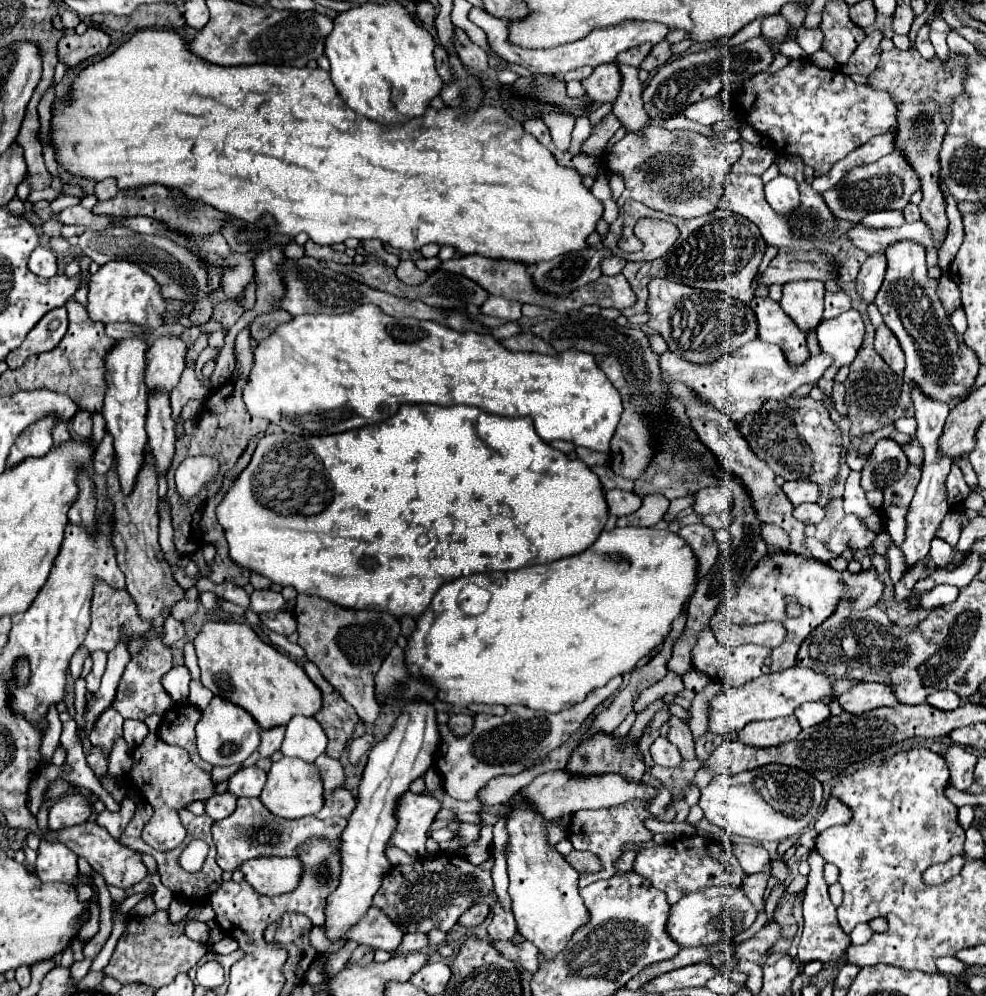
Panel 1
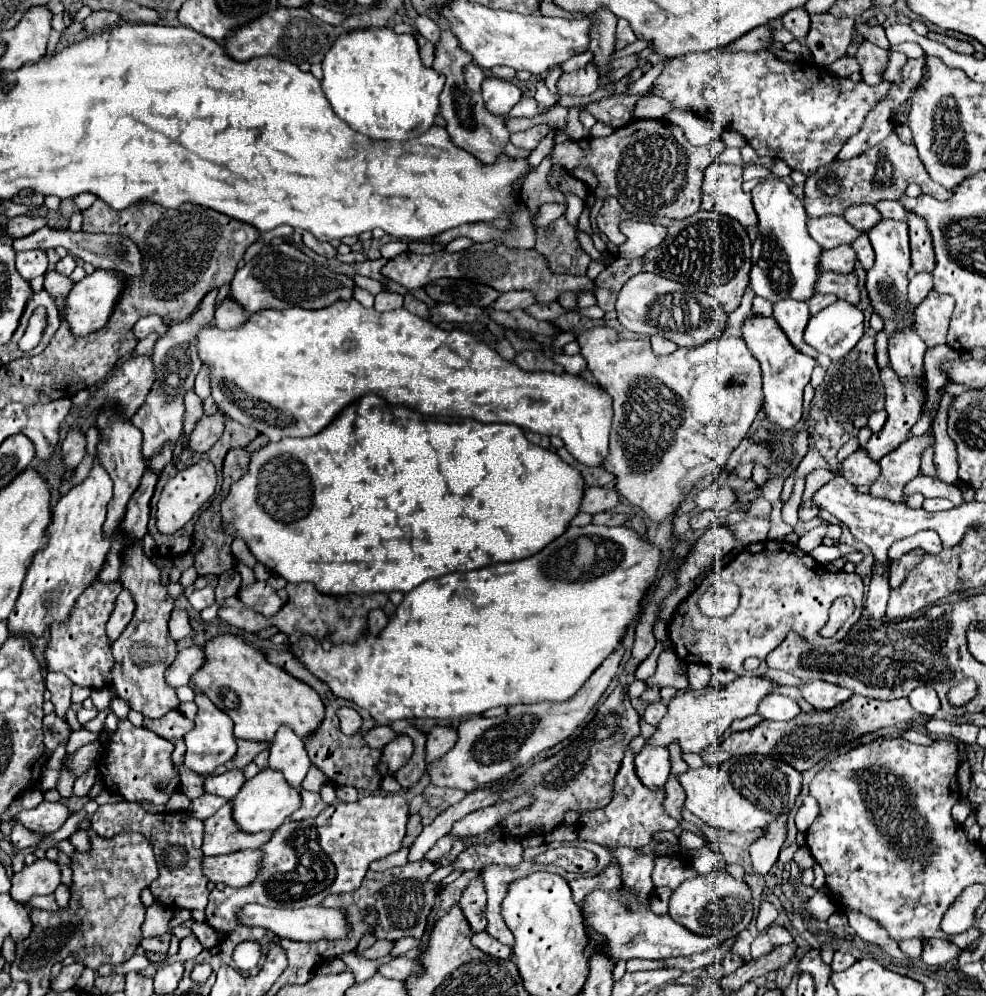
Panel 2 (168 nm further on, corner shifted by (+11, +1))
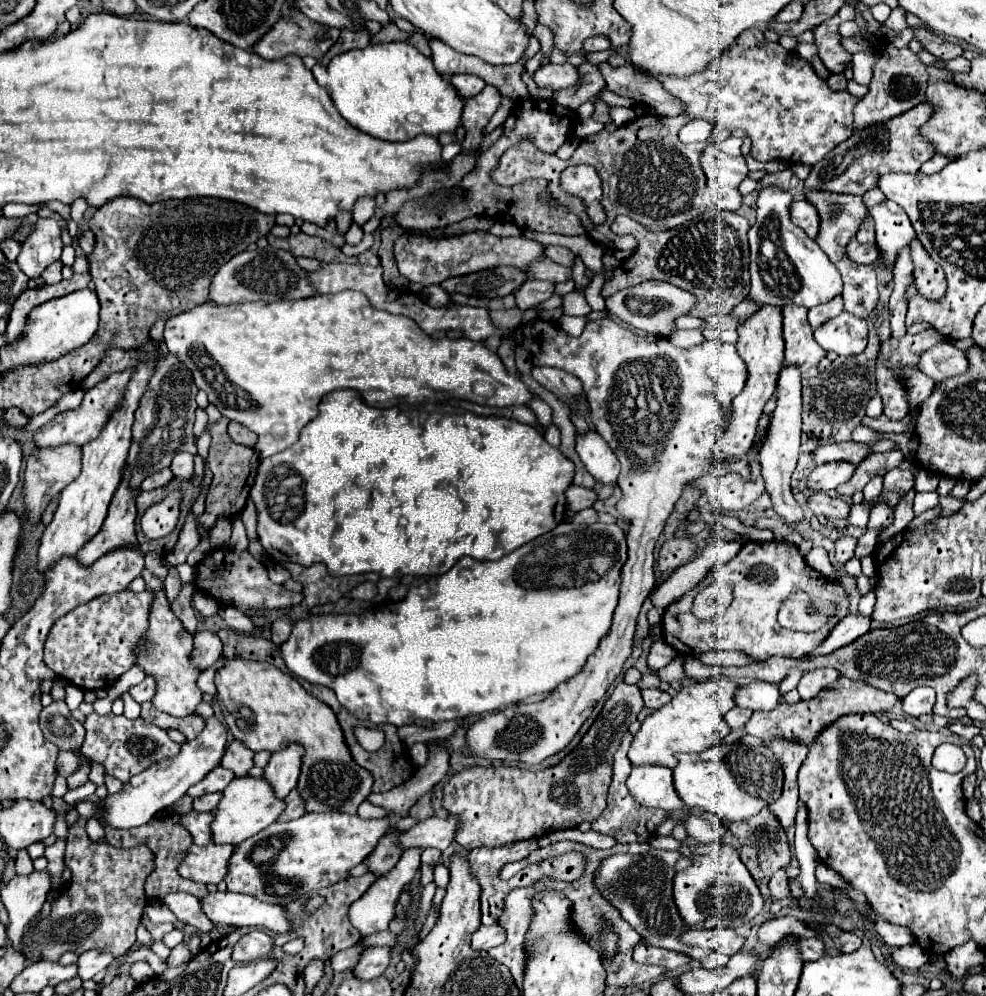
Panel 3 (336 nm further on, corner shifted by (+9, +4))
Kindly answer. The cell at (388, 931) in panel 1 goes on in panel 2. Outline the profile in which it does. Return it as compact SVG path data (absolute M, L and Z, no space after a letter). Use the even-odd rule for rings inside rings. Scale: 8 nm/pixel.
M248 904L238 912L238 920L244 926L262 926L272 930L278 938L288 938L298 942L344 940L348 936L346 916L336 908L324 908L324 906L304 906L298 910L292 910L292 908L266 908L260 904Z

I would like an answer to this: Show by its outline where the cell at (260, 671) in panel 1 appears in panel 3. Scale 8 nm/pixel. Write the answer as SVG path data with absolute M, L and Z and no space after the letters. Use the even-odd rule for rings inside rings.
M234 657L216 673L216 689L228 729L234 739L242 741L250 751L278 753L290 743L300 743L304 747L298 793L304 797L306 813L332 809L340 809L340 813L356 813L358 805L372 793L374 777L352 761L332 709L306 693L292 675L282 673L270 663Z

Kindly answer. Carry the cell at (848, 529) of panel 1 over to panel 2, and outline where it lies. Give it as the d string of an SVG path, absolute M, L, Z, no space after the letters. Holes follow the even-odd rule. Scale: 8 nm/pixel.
M822 522L818 528L812 528L810 532L806 532L800 540L798 540L798 548L802 548L804 552L812 552L816 546L822 544L822 538L826 536L826 530L828 530L830 522Z

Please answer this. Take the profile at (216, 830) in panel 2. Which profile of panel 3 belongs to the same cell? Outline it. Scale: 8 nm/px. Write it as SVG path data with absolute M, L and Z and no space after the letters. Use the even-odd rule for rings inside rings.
M188 811L180 815L182 825L188 829L188 833L192 835L196 845L208 845L212 841L212 833L210 833L210 823L212 823L212 813L196 813L196 811Z

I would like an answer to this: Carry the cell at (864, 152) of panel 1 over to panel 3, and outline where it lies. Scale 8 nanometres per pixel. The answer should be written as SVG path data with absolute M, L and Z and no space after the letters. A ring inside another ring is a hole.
M882 41L876 43L876 63L872 67L874 77L868 85L868 93L858 101L854 109L854 129L864 129L874 125L876 121L884 123L894 115L902 115L904 111L920 105L924 101L924 93L928 87L926 67L920 63L918 55L910 49L890 49L882 59Z

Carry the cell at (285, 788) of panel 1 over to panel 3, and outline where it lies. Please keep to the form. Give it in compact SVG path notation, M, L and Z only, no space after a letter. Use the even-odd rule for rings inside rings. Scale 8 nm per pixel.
M250 775L238 777L222 793L224 793L224 797L220 799L220 805L216 805L214 821L210 825L214 845L238 845L244 839L256 835L262 829L266 829L268 825L272 825L284 811L284 801L274 797L272 787L264 779L256 779Z

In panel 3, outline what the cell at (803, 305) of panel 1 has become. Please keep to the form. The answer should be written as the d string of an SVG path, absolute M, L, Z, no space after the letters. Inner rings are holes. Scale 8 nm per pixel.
M786 305L784 315L784 341L786 341L786 363L800 365L802 379L818 375L818 361L826 351L812 337L812 329L806 321L808 309L802 305Z

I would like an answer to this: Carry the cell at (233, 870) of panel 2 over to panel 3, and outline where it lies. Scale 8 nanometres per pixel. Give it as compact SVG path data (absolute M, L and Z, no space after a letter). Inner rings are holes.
M190 845L184 861L178 867L178 875L204 885L218 885L228 871L228 859L232 855L232 849L232 845Z

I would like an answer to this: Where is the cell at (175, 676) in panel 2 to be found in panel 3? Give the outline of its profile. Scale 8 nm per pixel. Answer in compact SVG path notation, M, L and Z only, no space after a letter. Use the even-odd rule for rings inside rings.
M198 631L194 635L194 651L192 651L192 663L200 669L212 667L222 657L222 641L216 633L210 631Z

